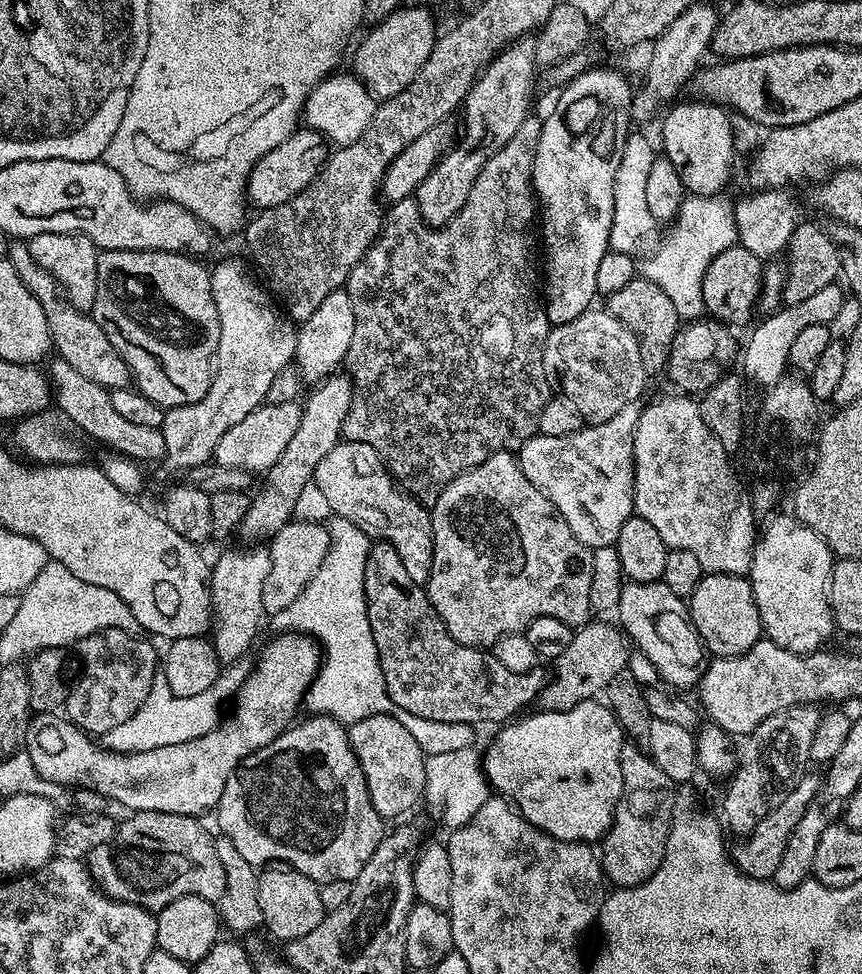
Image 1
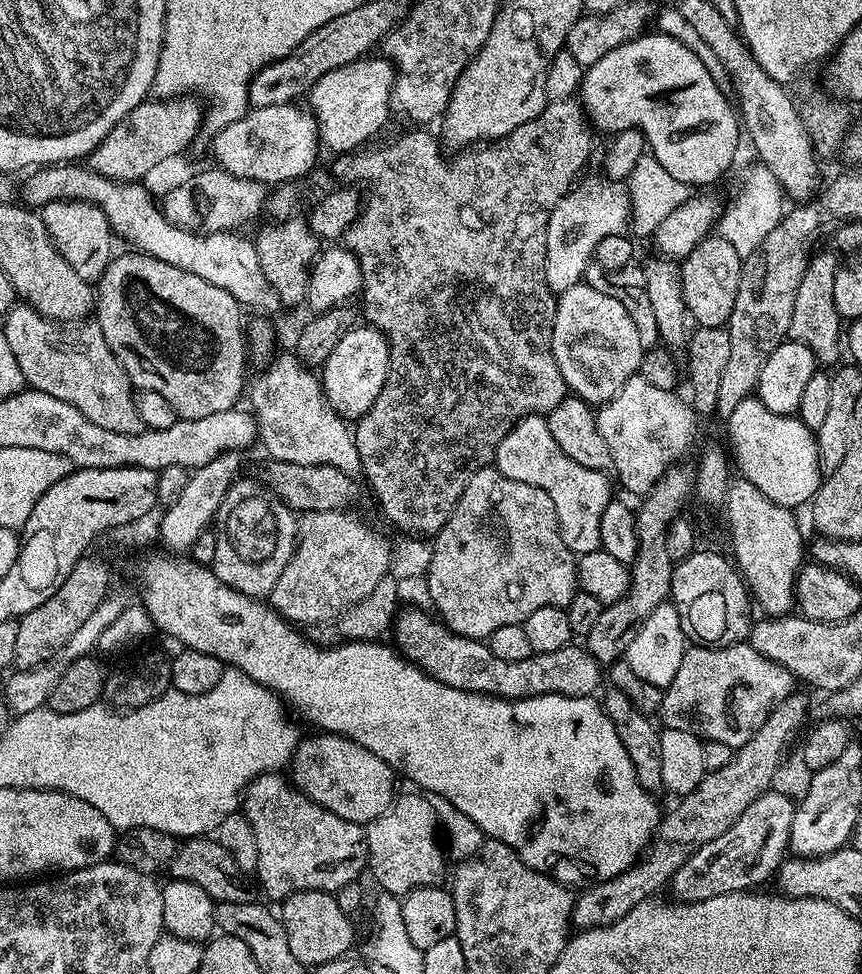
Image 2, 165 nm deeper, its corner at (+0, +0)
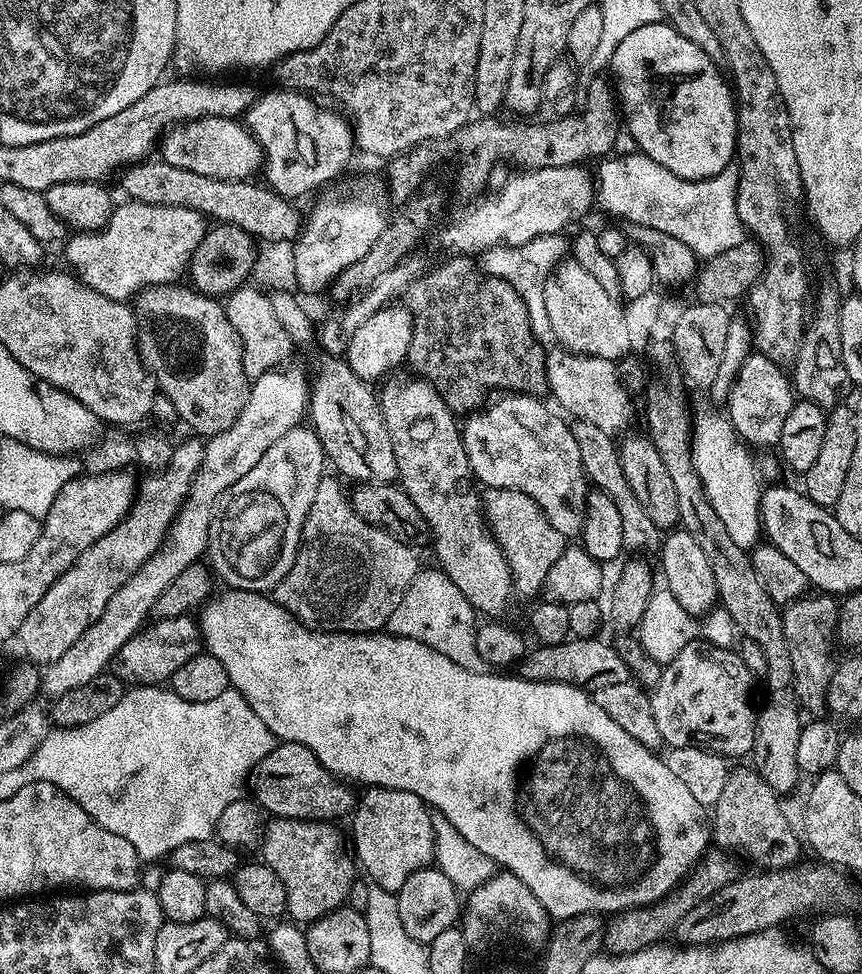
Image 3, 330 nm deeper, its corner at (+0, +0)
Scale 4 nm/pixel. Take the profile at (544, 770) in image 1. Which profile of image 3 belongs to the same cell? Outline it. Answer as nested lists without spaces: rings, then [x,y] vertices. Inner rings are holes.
[[[243,590],[237,591],[235,595],[236,605],[233,606],[232,612],[208,612],[205,614],[204,624],[202,620],[202,644],[211,655],[217,656],[220,659],[229,681],[234,682],[235,691],[243,694],[247,704],[254,710],[254,714],[258,718],[262,718],[262,722],[266,722],[266,726],[272,731],[273,737],[280,742],[306,746],[318,758],[318,762],[322,762],[322,766],[326,766],[326,770],[341,781],[351,782],[353,785],[364,784],[363,786],[374,788],[397,788],[398,790],[406,790],[407,792],[418,794],[424,799],[425,804],[435,809],[439,815],[445,816],[458,830],[458,834],[462,834],[462,838],[466,838],[466,842],[470,842],[472,846],[482,850],[482,854],[486,854],[486,858],[490,858],[493,865],[499,866],[503,871],[512,872],[518,878],[522,878],[522,882],[526,882],[526,886],[530,886],[530,890],[534,890],[534,898],[538,898],[538,902],[542,902],[542,906],[548,911],[548,915],[553,921],[569,920],[571,916],[586,914],[587,912],[615,914],[625,912],[628,908],[642,908],[645,904],[652,904],[656,900],[661,900],[662,897],[669,895],[683,881],[684,877],[700,863],[702,857],[709,851],[710,820],[706,814],[704,817],[704,812],[706,812],[705,805],[700,804],[698,798],[694,798],[694,794],[690,794],[690,789],[683,785],[682,781],[675,776],[670,770],[670,766],[666,766],[663,758],[659,755],[655,756],[646,745],[639,744],[638,741],[640,740],[635,735],[628,733],[610,714],[606,714],[601,706],[596,705],[593,697],[584,688],[575,688],[573,684],[554,684],[547,680],[525,680],[516,674],[513,674],[513,676],[491,676],[490,673],[484,672],[488,670],[472,671],[456,665],[445,654],[440,654],[438,650],[434,650],[430,646],[416,641],[414,638],[393,636],[384,630],[377,630],[375,632],[329,632],[327,630],[317,630],[315,627],[309,626],[293,616],[283,603],[277,602],[271,595]]]

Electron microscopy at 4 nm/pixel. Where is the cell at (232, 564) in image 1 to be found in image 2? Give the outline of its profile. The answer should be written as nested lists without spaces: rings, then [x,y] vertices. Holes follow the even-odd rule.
[[[237,479],[221,502],[220,509],[214,519],[216,545],[214,546],[214,562],[210,565],[216,577],[235,592],[241,592],[253,598],[267,597],[274,590],[274,582],[278,582],[278,574],[286,570],[298,539],[298,516],[292,509],[280,501],[274,493],[255,479]]]

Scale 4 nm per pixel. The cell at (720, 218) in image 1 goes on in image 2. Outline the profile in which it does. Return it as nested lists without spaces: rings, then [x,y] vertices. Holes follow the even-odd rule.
[[[605,182],[584,199],[576,190],[558,198],[550,212],[546,232],[546,282],[554,294],[581,283],[584,266],[593,259],[596,243],[607,236],[622,236],[630,228],[630,201],[623,183]]]

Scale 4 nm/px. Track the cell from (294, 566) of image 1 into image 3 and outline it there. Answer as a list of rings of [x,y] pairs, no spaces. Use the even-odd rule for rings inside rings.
[[[326,474],[318,482],[314,502],[304,523],[303,543],[296,554],[294,566],[290,566],[286,578],[282,578],[274,592],[281,601],[287,602],[286,607],[293,616],[307,618],[309,621],[316,620],[312,622],[317,629],[329,632],[375,632],[387,625],[394,608],[401,602],[402,596],[415,578],[418,571],[416,556],[408,549],[411,547],[405,541],[391,536],[383,528],[373,528],[365,522],[353,510],[349,493],[346,488],[344,492],[339,482],[341,483],[332,474]]]

